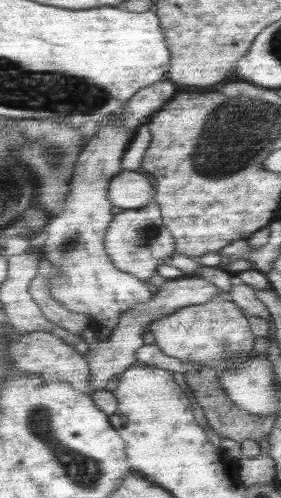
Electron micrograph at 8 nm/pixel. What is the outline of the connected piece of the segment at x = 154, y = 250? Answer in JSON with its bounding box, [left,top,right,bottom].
[105,212,174,283]

